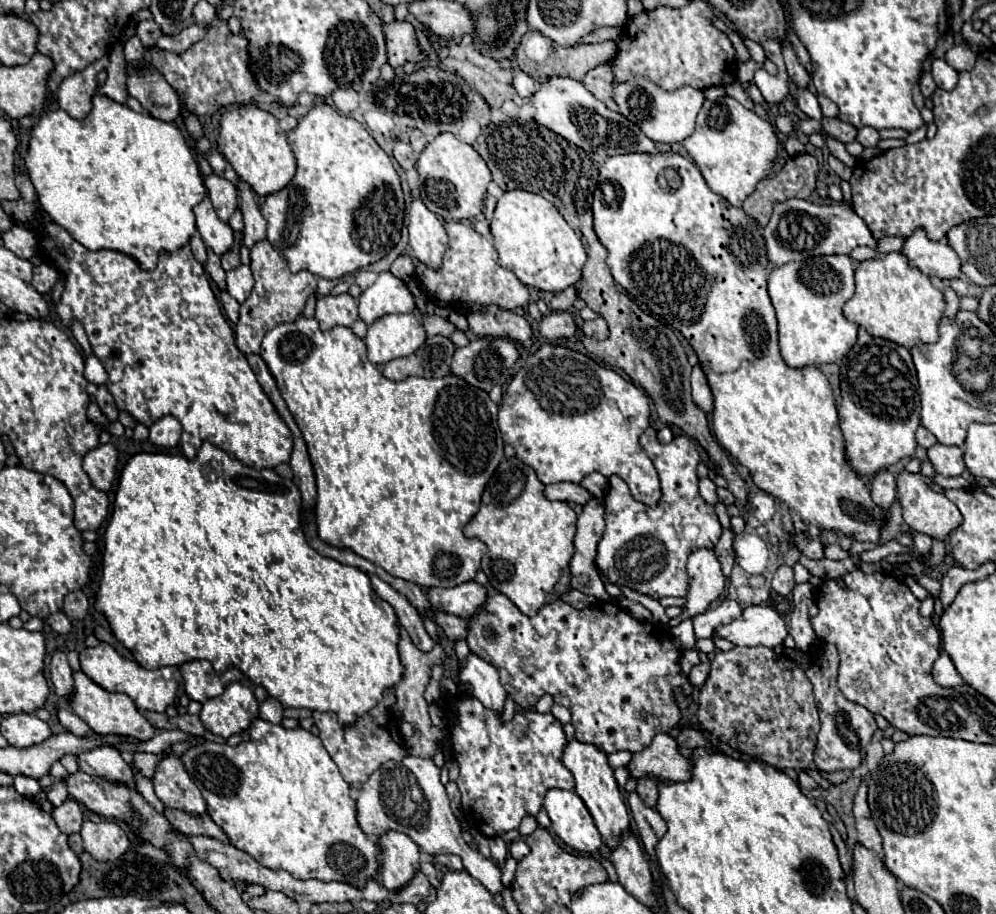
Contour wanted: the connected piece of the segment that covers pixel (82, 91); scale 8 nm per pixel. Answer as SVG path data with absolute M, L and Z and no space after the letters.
M92 63L84 71L78 71L60 83L56 101L74 119L84 119L90 113L92 97L98 91L98 73L102 69L102 63Z

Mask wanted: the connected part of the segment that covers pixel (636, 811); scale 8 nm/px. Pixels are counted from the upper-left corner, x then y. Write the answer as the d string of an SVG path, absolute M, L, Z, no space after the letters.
M628 793L628 805L632 811L632 817L636 821L638 833L642 837L644 849L654 857L654 847L660 841L660 835L664 835L666 831L666 823L660 817L660 813L656 809L650 809L644 805L644 801L638 797L638 793Z

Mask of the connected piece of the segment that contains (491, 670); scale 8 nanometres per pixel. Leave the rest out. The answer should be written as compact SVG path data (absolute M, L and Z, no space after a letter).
M470 655L464 669L458 673L458 683L464 683L472 697L482 701L484 707L492 709L494 713L504 711L504 701L508 693L504 691L496 667L480 659L478 655Z

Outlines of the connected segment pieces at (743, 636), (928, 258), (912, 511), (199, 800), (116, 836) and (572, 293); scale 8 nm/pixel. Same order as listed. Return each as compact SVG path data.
M766 603L746 607L740 619L714 629L714 637L728 639L738 647L776 647L784 643L786 635L786 621Z
M916 229L902 247L910 267L920 269L928 277L952 279L960 275L960 259L950 245L930 241L922 229Z
M900 471L898 479L896 479L896 495L902 507L902 517L904 521L926 535L932 535L932 539L942 539L946 541L948 535L962 523L962 515L958 511L958 507L942 493L930 489L930 485L924 481L922 473L908 473L908 471Z
M166 757L160 761L154 773L154 789L166 807L190 813L194 817L206 815L206 801L184 771L178 757Z
M84 821L80 835L84 839L84 849L96 861L116 861L130 847L126 831L116 821Z
M568 287L568 289L564 289L564 291L560 291L560 293L556 293L554 295L554 299L550 301L550 307L554 309L554 311L566 311L566 309L570 309L572 307L572 303L576 301L576 287Z

